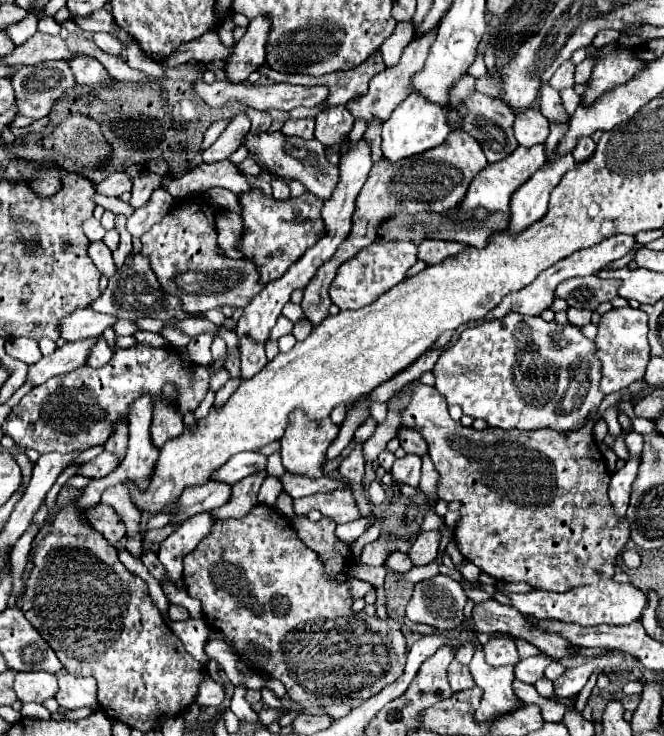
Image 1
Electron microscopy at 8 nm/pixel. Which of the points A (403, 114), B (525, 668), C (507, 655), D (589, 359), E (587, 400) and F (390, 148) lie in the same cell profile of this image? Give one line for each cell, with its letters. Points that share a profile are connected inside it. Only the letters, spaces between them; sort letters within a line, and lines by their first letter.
A F
B
C
D E

